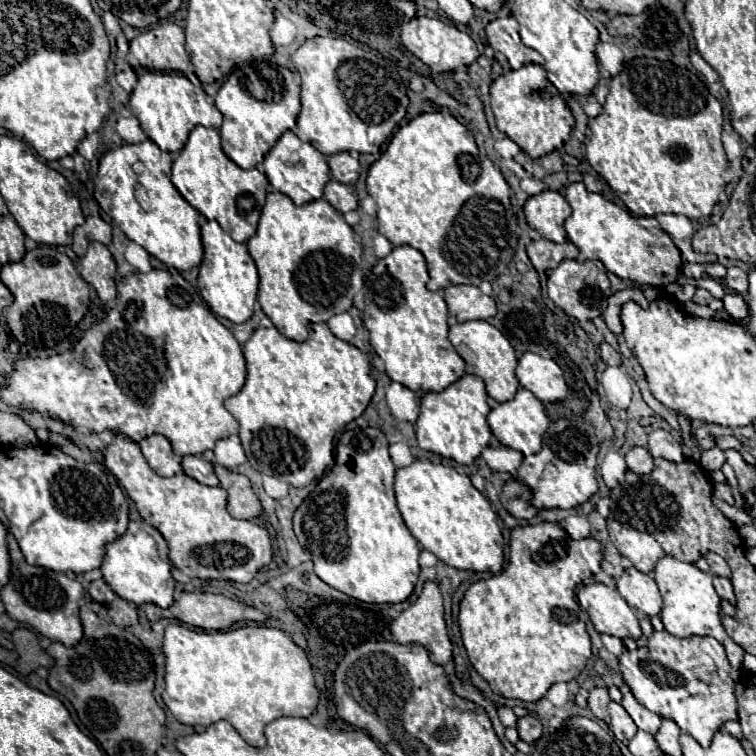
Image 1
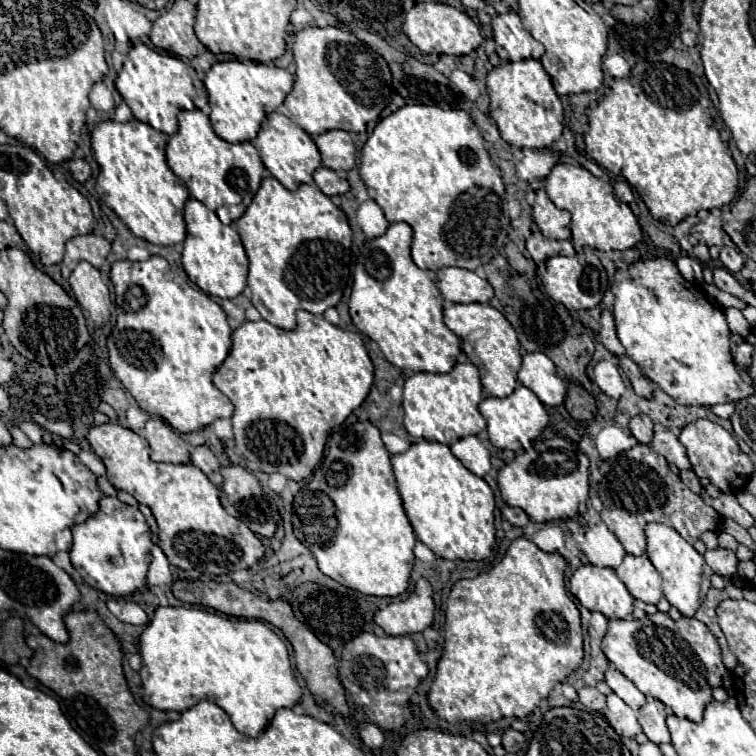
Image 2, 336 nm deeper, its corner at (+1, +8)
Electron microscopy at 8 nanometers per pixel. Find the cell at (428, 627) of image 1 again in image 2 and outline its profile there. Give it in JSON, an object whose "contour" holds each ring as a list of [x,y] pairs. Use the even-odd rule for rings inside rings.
{"contour":[[[420,578],[416,590],[406,598],[406,602],[392,602],[374,614],[374,622],[390,636],[422,632],[434,620],[434,600],[432,586],[428,580]]]}

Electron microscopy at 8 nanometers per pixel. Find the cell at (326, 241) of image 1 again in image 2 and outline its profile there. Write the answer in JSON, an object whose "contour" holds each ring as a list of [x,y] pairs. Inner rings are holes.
{"contour":[[[264,178],[254,200],[234,222],[248,262],[248,288],[252,290],[252,304],[260,312],[260,316],[282,328],[294,330],[296,326],[296,310],[308,310],[312,314],[324,314],[326,308],[336,306],[342,298],[342,292],[350,278],[350,244],[352,244],[352,230],[348,226],[346,214],[332,204],[332,200],[322,194],[320,188],[302,184],[296,192],[284,188],[276,178]]]}

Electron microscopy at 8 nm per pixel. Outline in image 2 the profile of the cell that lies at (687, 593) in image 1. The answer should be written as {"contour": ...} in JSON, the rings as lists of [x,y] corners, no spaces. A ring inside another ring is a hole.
{"contour":[[[656,522],[646,524],[646,540],[648,540],[646,554],[664,580],[664,596],[672,606],[676,606],[682,612],[682,616],[692,618],[710,588],[710,576],[714,574],[712,568],[694,550],[694,546],[688,544],[672,526]]]}

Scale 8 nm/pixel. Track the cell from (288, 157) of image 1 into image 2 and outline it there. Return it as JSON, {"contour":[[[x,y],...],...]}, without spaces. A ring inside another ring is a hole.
{"contour":[[[272,112],[266,116],[266,122],[262,124],[262,128],[254,140],[254,146],[258,148],[262,162],[270,170],[270,174],[276,180],[280,180],[288,190],[296,190],[300,184],[314,184],[312,174],[316,168],[322,166],[320,152],[318,152],[314,140],[284,114]]]}

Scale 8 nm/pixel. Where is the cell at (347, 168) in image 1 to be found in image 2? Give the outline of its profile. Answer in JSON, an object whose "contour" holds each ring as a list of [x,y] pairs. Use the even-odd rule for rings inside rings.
{"contour":[[[328,130],[314,138],[322,154],[322,166],[330,170],[352,170],[356,164],[356,148],[348,132]]]}

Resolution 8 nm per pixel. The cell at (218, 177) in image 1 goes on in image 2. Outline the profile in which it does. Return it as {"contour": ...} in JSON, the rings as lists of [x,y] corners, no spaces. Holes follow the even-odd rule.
{"contour":[[[182,110],[178,114],[178,132],[168,140],[166,160],[170,170],[184,182],[190,196],[214,210],[222,224],[232,224],[244,214],[264,176],[258,150],[250,142],[230,144],[216,136],[210,118],[200,110]]]}

